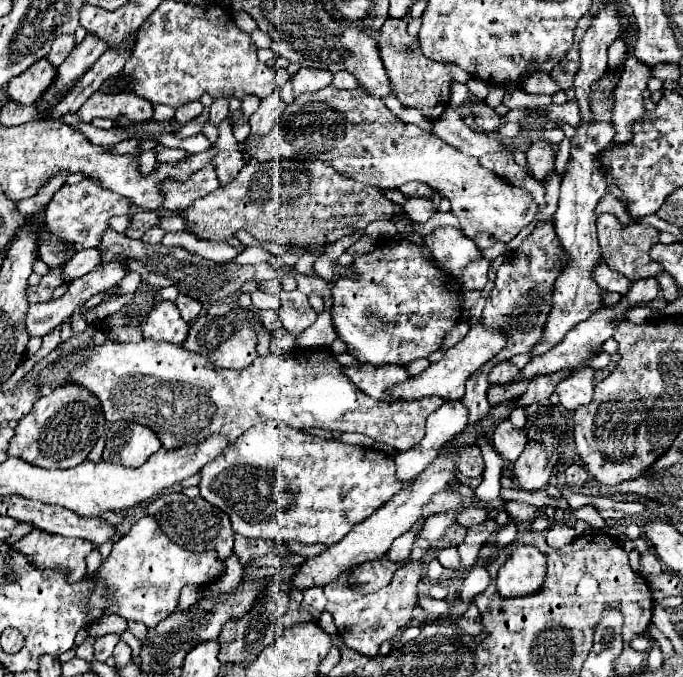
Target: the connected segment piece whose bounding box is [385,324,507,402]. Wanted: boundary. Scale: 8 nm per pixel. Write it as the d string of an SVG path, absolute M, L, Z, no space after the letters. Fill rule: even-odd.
M477 324L475 328L469 330L469 334L457 346L447 350L439 362L431 364L419 376L413 376L407 382L391 386L391 390L387 392L385 400L419 400L419 398L425 398L425 396L439 396L445 402L461 400L463 394L465 394L467 378L475 370L479 370L483 364L487 364L505 346L505 340L507 340L507 336L499 334L499 330L487 330L485 326Z

